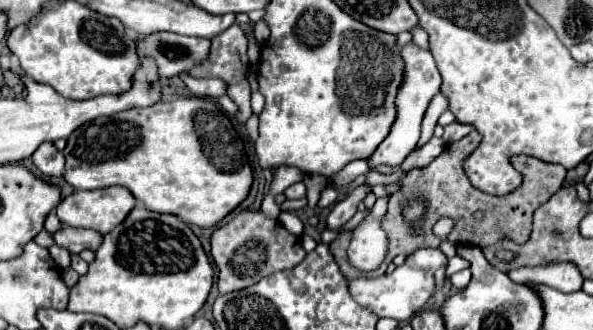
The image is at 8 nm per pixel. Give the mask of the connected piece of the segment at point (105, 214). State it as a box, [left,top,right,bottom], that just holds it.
[57,187,135,235]

